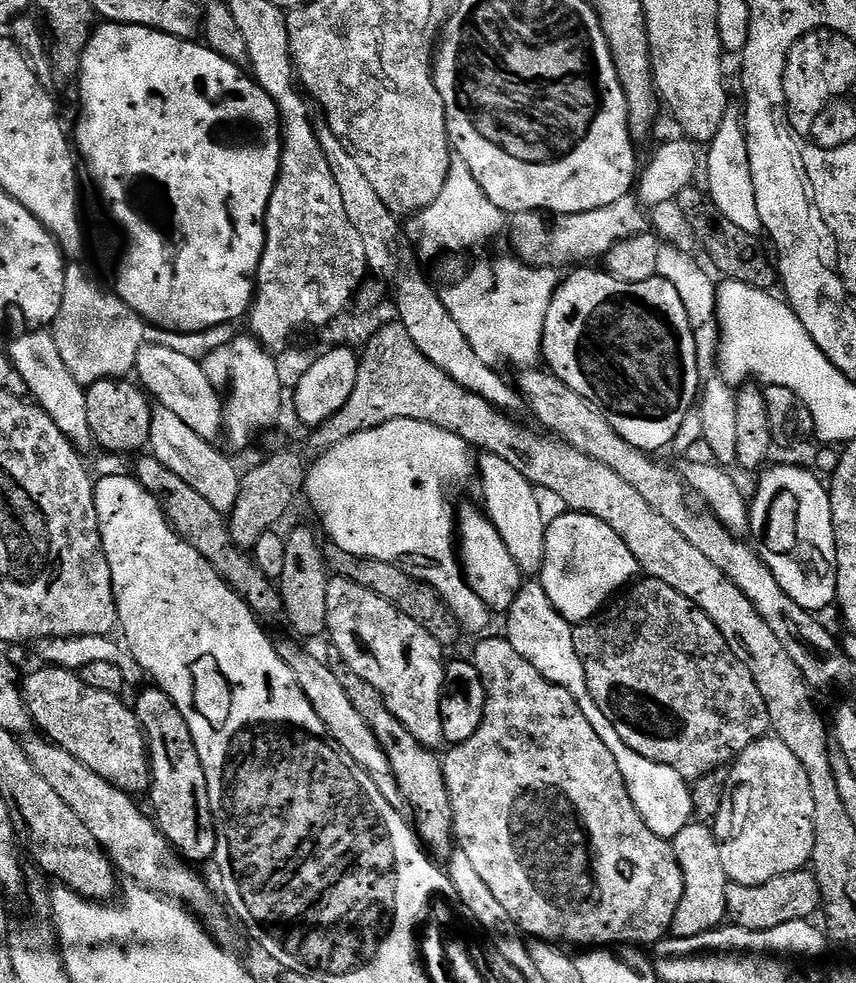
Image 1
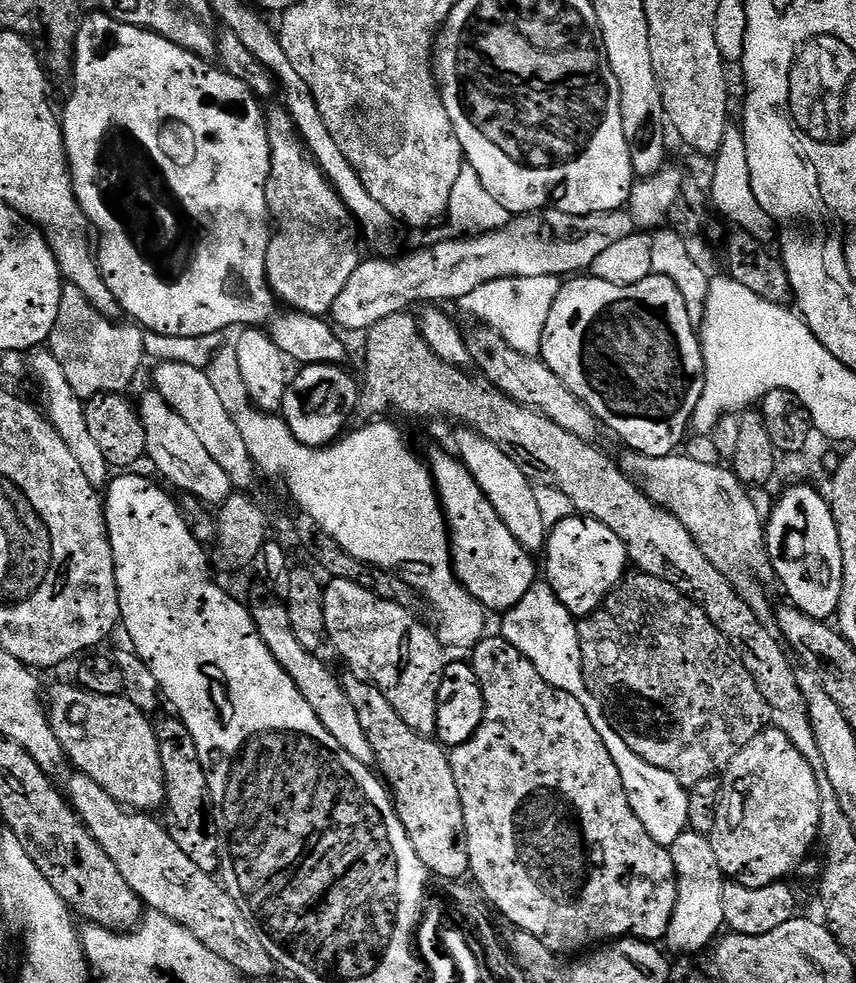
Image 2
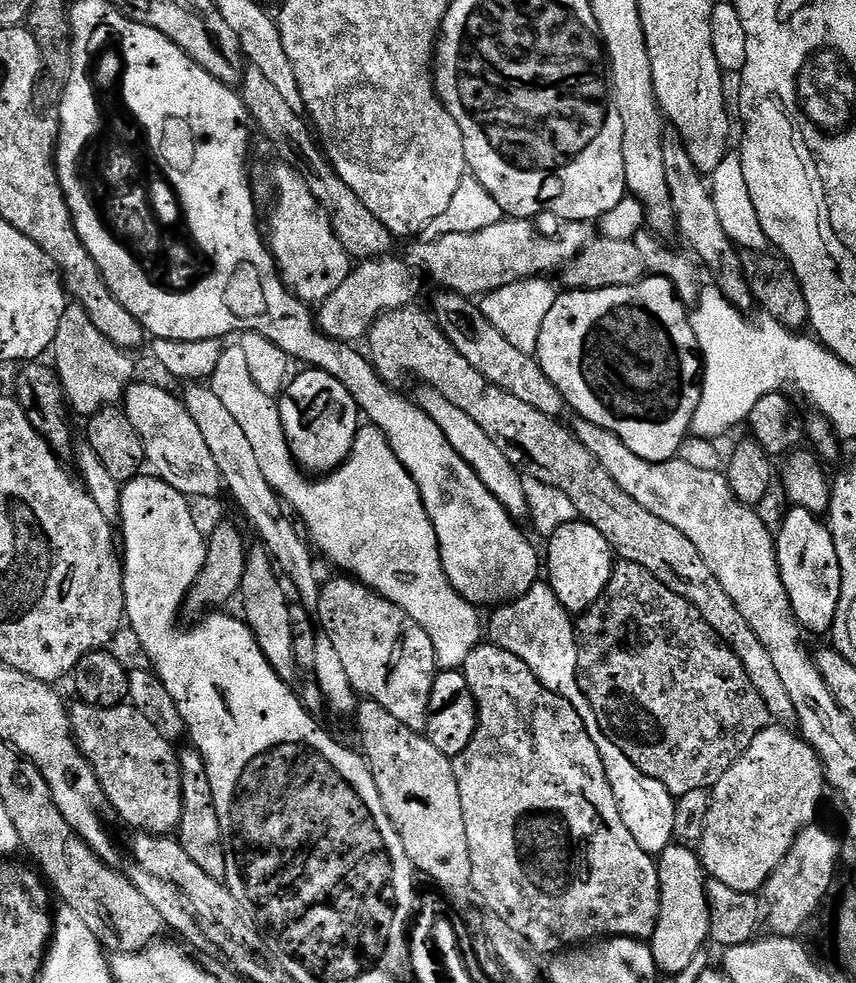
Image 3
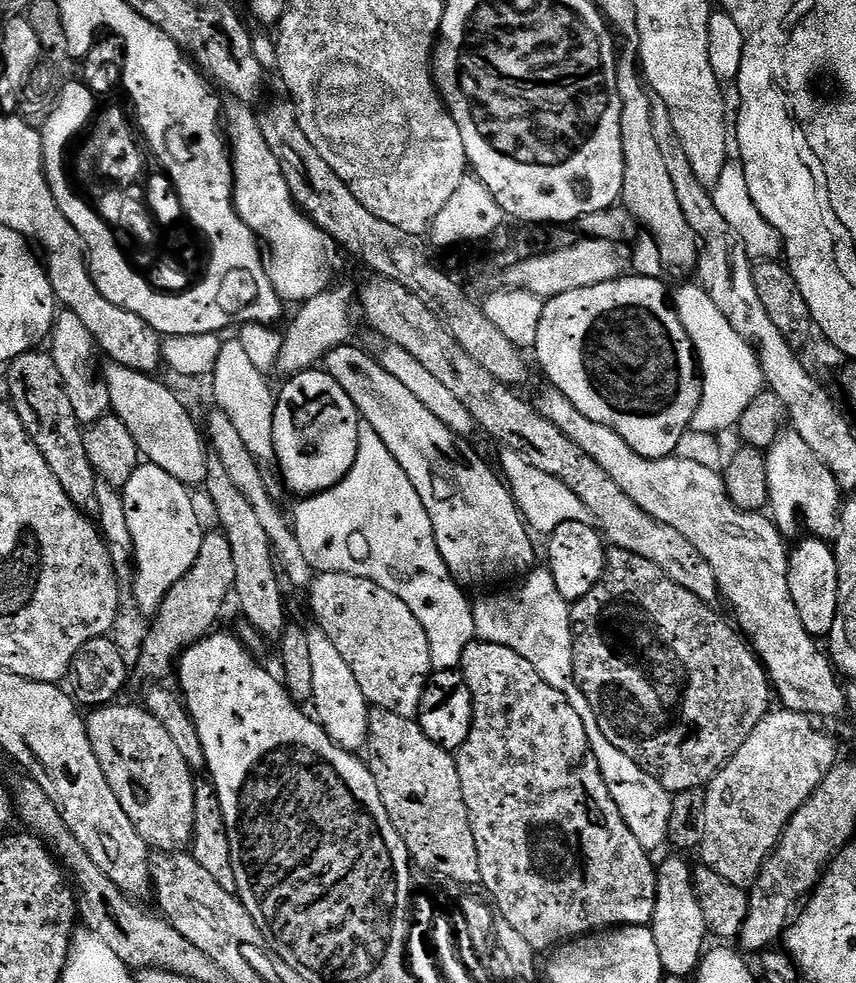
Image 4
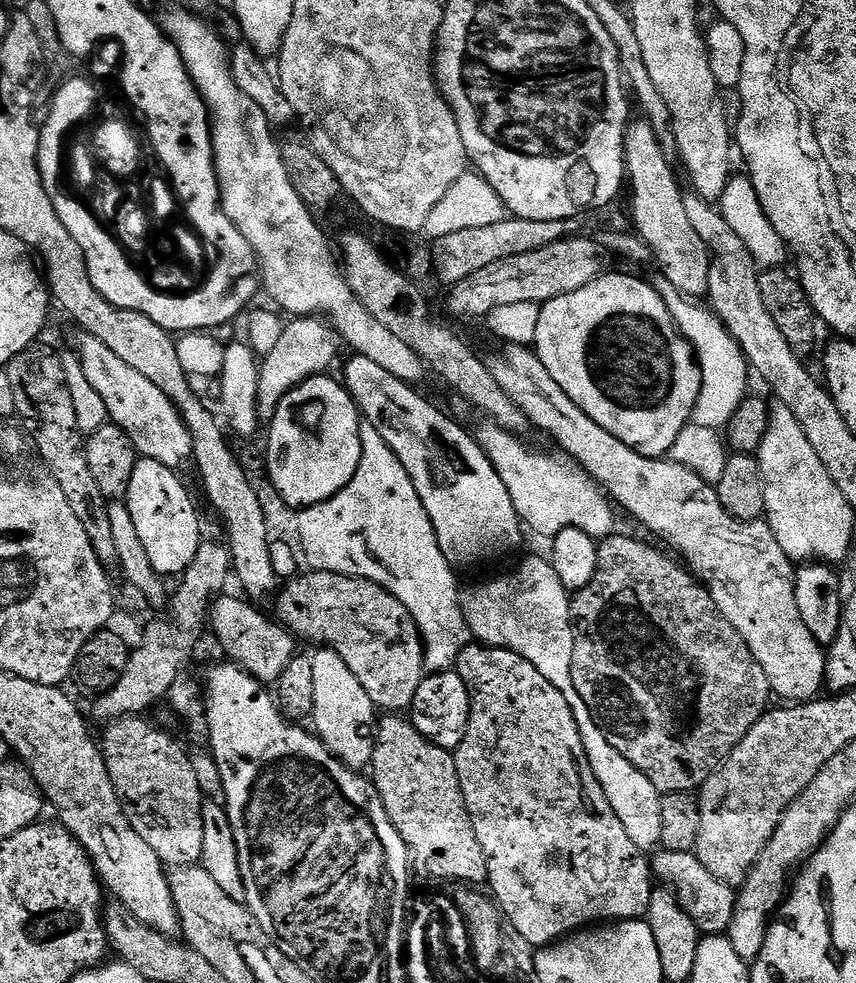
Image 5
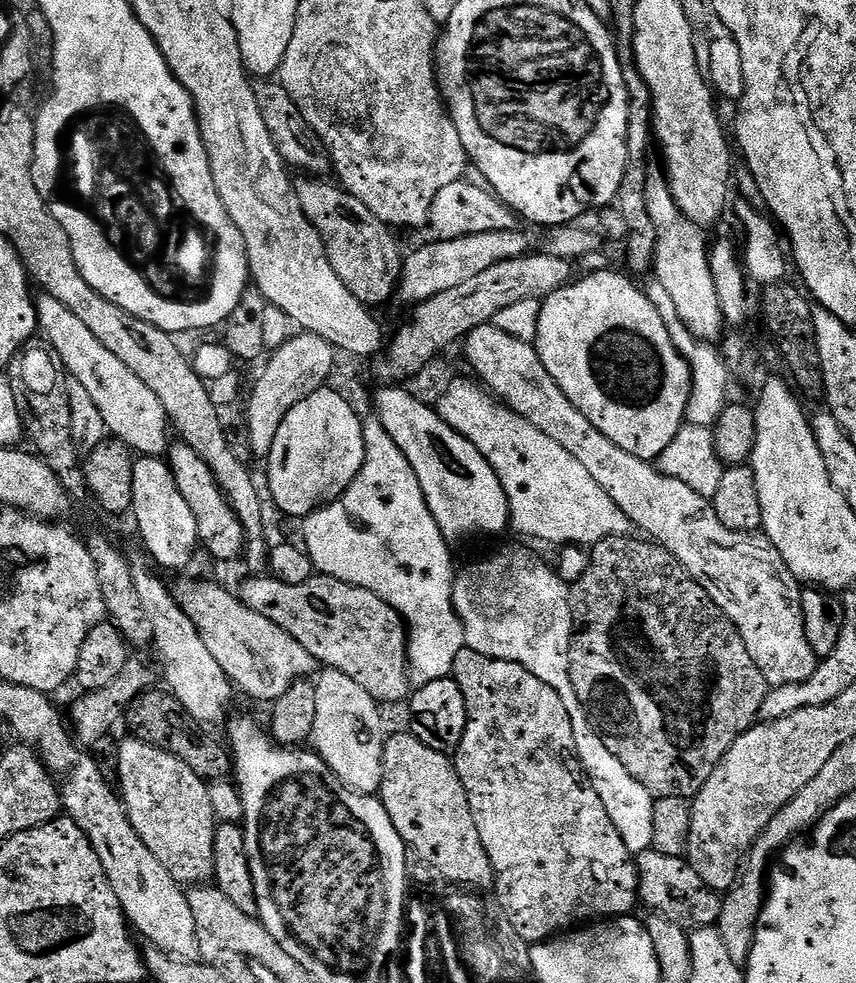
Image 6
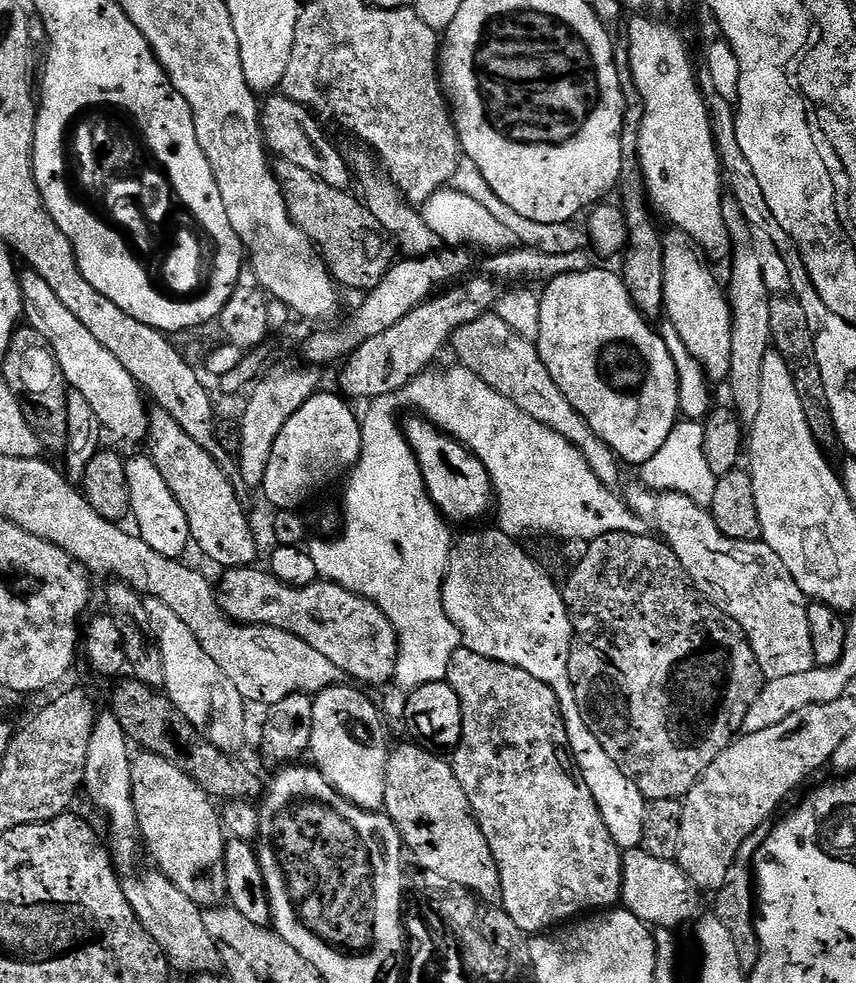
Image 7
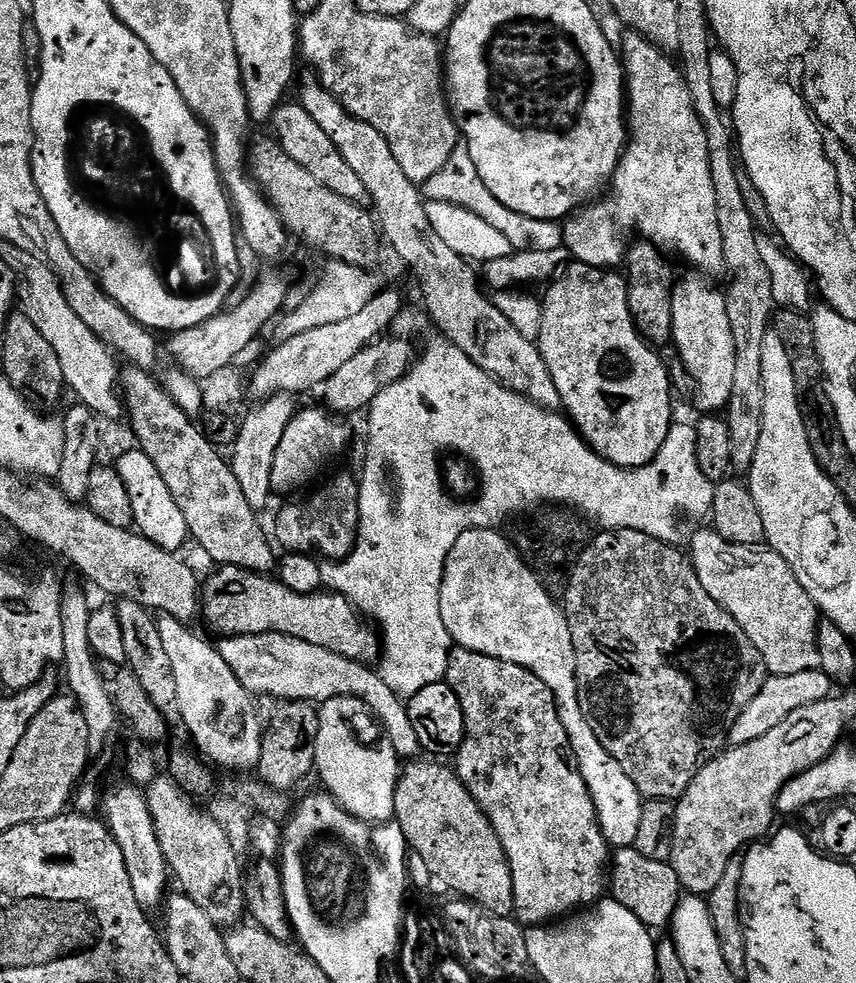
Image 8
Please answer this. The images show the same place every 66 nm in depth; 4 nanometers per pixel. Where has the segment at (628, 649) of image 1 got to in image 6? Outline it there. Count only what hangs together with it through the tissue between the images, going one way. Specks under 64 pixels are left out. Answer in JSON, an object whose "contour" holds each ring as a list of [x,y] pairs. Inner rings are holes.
{"contour":[[[608,536],[591,545],[586,574],[582,574],[582,578],[571,585],[568,601],[572,607],[572,627],[578,631],[572,637],[568,659],[570,682],[574,686],[574,694],[578,694],[578,702],[587,712],[596,733],[606,742],[610,754],[614,754],[618,762],[622,762],[622,766],[626,766],[626,770],[630,770],[630,774],[634,774],[634,778],[638,778],[638,782],[642,782],[642,786],[652,792],[653,797],[691,798],[699,794],[702,786],[706,786],[710,774],[714,774],[730,746],[734,746],[734,742],[738,742],[738,738],[760,720],[762,702],[766,702],[770,685],[762,670],[754,666],[750,650],[746,650],[746,642],[742,642],[742,634],[734,622],[730,622],[728,615],[712,601],[710,594],[706,594],[700,583],[680,565],[678,558],[674,558],[674,554],[670,554],[660,544],[647,538],[635,540],[634,536]]]}

